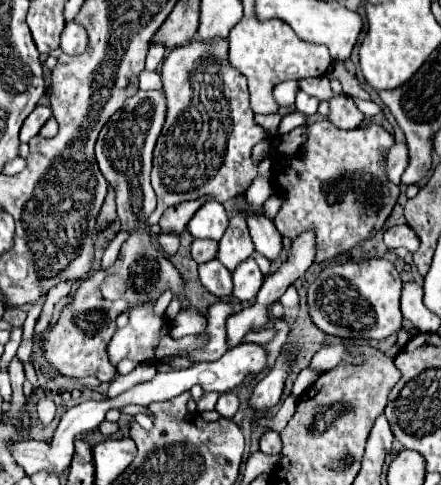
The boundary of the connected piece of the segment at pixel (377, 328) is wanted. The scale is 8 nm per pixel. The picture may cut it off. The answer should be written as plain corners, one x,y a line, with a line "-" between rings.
368,259
360,263
342,263
326,267
308,289
310,317
318,329
346,339
386,339
404,329
400,313
402,279
394,263
386,259

